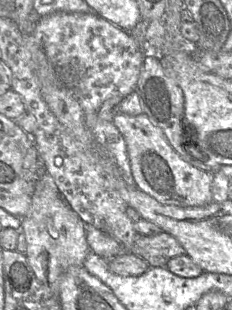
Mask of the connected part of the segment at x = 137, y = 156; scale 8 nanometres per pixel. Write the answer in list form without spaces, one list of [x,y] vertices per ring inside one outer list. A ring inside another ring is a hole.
[[[118,112],[112,120],[123,136],[131,172],[137,188],[165,205],[181,207],[205,206],[213,201],[212,172],[206,172],[185,162],[168,144],[162,130],[144,113],[130,116]]]

